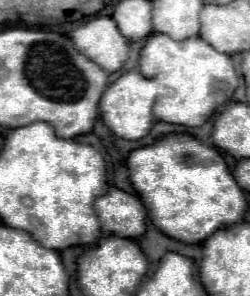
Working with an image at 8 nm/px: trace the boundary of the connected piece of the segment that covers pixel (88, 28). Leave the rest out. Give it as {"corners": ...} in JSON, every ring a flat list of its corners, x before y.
{"corners":[[98,16,78,26,70,40,82,56,106,72,118,72,128,58,128,42,118,34,118,26,114,26,110,16]]}

